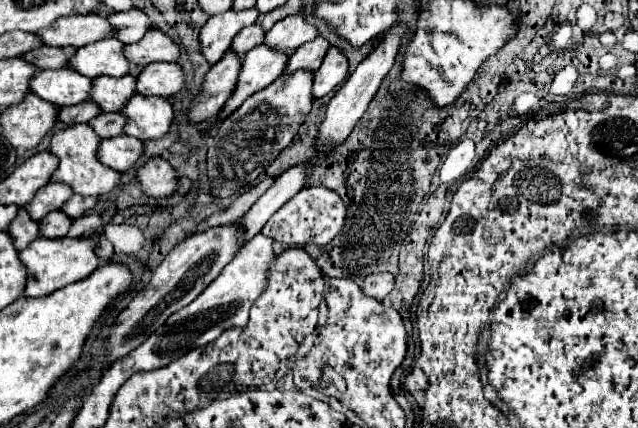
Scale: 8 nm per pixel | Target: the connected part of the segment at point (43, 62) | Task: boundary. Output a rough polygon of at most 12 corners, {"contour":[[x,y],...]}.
{"contour":[[41,46],[23,58],[41,70],[65,68],[75,48]]}

